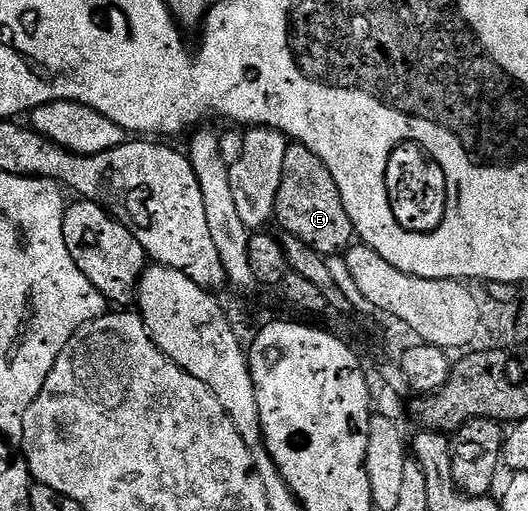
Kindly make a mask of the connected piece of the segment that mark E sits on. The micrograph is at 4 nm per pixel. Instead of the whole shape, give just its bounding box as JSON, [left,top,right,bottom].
[274,142,355,258]

